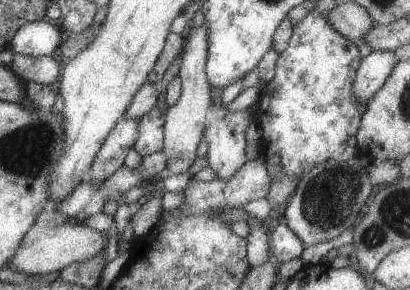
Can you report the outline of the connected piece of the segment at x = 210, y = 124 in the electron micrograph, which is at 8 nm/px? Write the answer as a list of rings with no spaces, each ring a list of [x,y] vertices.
[[[212,101],[212,106],[207,114],[204,136],[209,143],[208,154],[206,155],[208,167],[215,173],[216,178],[226,181],[227,178],[233,177],[247,161],[245,147],[247,147],[248,141],[246,140],[245,130],[252,121],[250,109],[227,113],[225,105],[217,106]]]

